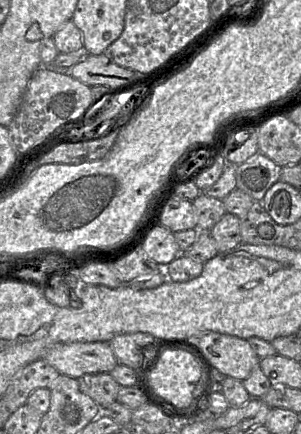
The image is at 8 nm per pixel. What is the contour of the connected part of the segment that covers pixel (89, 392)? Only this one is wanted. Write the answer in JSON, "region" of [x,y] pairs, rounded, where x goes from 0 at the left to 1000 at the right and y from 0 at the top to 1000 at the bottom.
{"region":[[[365,859],[286,862],[256,876],[269,903],[306,917],[336,942],[389,924],[402,889]]]}

